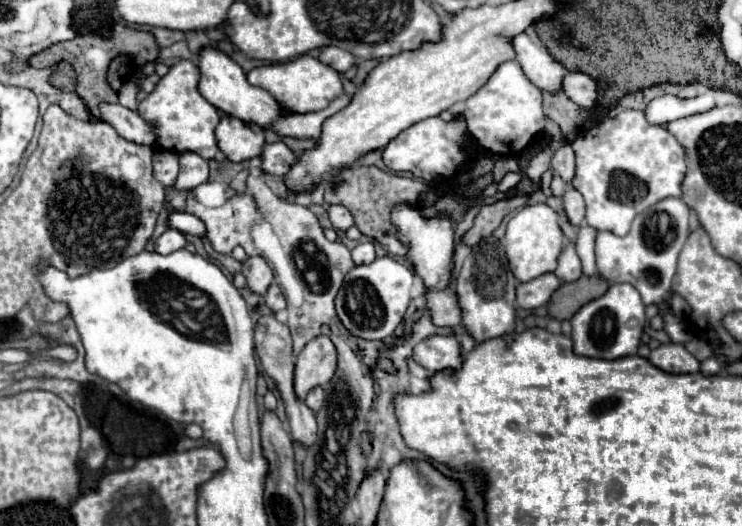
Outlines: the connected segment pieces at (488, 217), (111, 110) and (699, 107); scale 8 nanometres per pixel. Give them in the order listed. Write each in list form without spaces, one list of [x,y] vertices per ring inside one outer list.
[[[509,197],[509,199],[503,199],[503,201],[497,201],[493,205],[485,205],[475,221],[473,221],[473,227],[461,237],[461,243],[467,245],[467,247],[473,247],[477,245],[481,239],[485,237],[491,237],[495,233],[495,229],[501,225],[503,217],[523,205],[529,203],[529,197]]]
[[[101,105],[101,117],[111,123],[117,133],[121,137],[125,137],[127,141],[133,141],[137,145],[145,145],[155,149],[157,143],[157,133],[153,129],[151,123],[147,123],[141,113],[137,113],[137,109],[127,109],[123,105]]]
[[[703,93],[703,95],[697,95],[693,99],[679,99],[675,95],[661,95],[647,105],[645,117],[649,123],[665,125],[673,119],[681,119],[681,117],[709,111],[715,105],[717,103],[715,103],[715,97],[711,93]]]

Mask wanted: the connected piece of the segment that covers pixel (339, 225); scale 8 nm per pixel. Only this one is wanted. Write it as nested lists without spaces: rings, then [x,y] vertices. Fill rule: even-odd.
[[[331,205],[329,207],[329,219],[331,219],[335,229],[347,231],[349,227],[353,227],[353,215],[343,205]]]

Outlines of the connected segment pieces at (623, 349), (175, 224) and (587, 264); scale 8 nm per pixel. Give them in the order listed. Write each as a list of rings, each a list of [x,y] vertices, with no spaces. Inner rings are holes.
[[[611,285],[607,293],[599,299],[593,299],[589,305],[581,307],[573,319],[573,349],[577,355],[599,357],[599,359],[619,359],[625,355],[635,355],[641,335],[645,331],[647,315],[641,295],[633,285]]]
[[[173,209],[167,215],[167,227],[177,229],[185,235],[195,235],[199,239],[205,237],[205,223],[199,217],[195,217],[193,213],[185,211],[185,209]]]
[[[583,225],[583,227],[579,227],[577,243],[575,243],[577,255],[579,255],[581,263],[583,263],[583,273],[585,273],[587,277],[595,275],[595,271],[597,271],[597,269],[595,269],[595,255],[593,255],[595,235],[597,235],[595,229],[591,229],[589,225]]]

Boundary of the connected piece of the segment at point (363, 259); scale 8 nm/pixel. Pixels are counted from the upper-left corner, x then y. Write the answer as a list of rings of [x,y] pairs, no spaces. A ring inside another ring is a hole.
[[[359,241],[355,249],[351,251],[351,255],[353,255],[355,265],[365,265],[365,263],[375,261],[375,247],[371,241]]]

